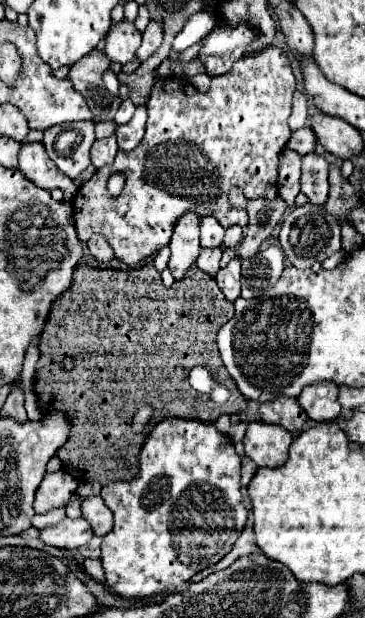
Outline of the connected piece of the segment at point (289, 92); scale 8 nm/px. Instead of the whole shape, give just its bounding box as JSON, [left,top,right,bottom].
[74,47,296,265]

